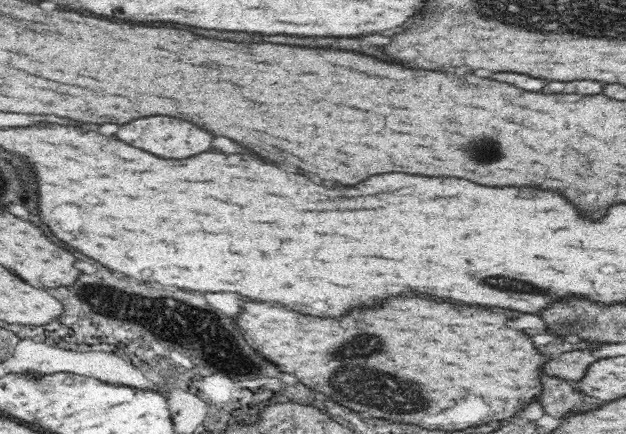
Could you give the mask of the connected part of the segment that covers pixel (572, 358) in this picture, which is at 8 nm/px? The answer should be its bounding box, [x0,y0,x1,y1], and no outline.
[543,350,597,380]

